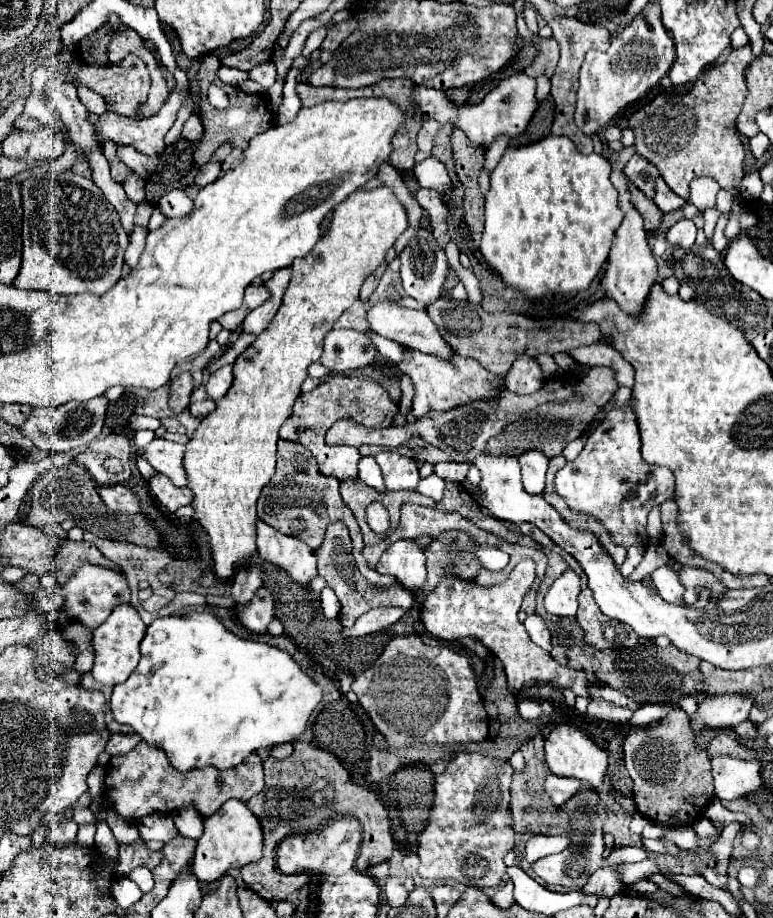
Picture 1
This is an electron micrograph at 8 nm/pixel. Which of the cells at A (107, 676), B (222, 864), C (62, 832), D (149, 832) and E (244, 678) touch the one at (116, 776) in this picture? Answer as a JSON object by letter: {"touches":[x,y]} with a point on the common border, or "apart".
{"A":"apart","B":{"touches":[224,803]},"C":"apart","D":{"touches":[152,813]},"E":{"touches":[194,767]}}

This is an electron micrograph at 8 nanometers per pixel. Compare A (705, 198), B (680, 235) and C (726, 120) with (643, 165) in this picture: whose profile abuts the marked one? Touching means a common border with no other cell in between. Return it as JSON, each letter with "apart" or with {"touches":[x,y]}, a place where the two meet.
{"A":"apart","B":"apart","C":{"touches":[649,162]}}

